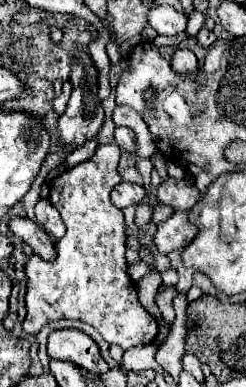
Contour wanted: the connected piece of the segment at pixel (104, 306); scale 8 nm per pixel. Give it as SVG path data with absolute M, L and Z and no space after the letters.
M99 145L95 155L71 169L65 169L49 183L49 201L61 213L61 219L67 227L67 233L55 241L55 259L45 261L39 255L27 257L25 275L27 275L27 317L23 321L25 335L37 335L45 325L59 319L79 319L95 327L109 345L119 345L121 349L131 349L135 345L145 345L155 341L159 325L137 299L137 287L127 275L125 259L125 217L123 211L113 207L109 193L115 185L121 183L117 173L121 149L117 145Z

